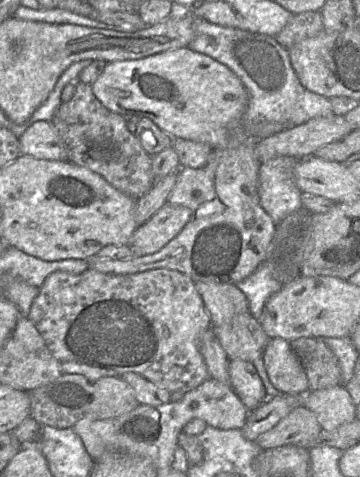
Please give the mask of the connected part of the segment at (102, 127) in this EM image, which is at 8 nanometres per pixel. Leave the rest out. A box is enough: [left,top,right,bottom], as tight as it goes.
[51,82,156,199]

